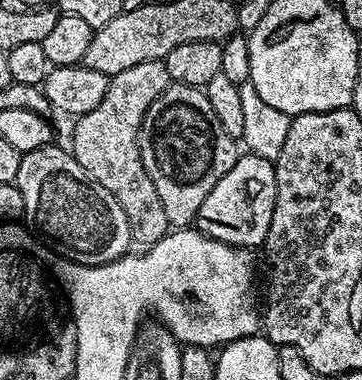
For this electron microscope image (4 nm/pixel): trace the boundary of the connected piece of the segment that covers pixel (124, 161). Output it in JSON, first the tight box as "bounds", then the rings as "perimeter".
{"bounds":[73,60,171,246],"perimeter":[[[164,60],[139,62],[139,66],[131,66],[131,70],[110,76],[103,102],[99,102],[95,110],[76,117],[74,123],[77,125],[73,128],[73,157],[96,184],[115,194],[115,202],[119,202],[123,214],[127,214],[129,239],[134,245],[141,244],[137,246],[159,242],[171,231],[155,182],[151,182],[143,166],[140,142],[141,123],[151,102],[169,89],[170,83]]]}

